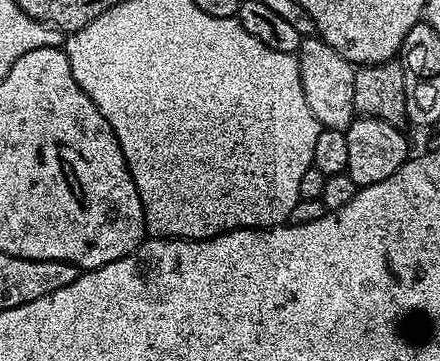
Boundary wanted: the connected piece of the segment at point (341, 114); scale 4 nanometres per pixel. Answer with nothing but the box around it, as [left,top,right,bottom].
[298,36,355,132]

